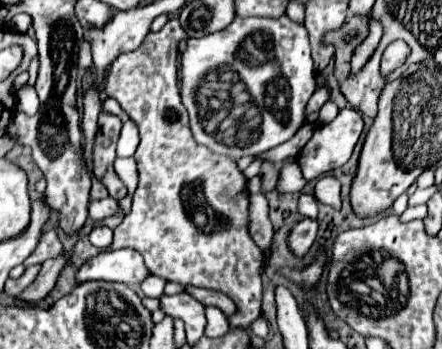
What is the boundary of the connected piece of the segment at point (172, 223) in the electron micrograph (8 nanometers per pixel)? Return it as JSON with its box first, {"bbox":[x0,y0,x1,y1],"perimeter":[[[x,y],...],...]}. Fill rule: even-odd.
{"bbox":[102,19,264,329],"perimeter":[[[170,19],[158,33],[148,33],[142,45],[134,51],[116,57],[104,79],[104,93],[120,103],[128,117],[140,129],[140,145],[136,151],[140,183],[132,199],[132,211],[116,227],[114,239],[102,251],[134,247],[142,253],[152,275],[184,285],[206,287],[226,293],[236,303],[236,313],[230,315],[230,329],[248,329],[262,313],[262,265],[264,253],[254,245],[248,233],[248,189],[236,161],[226,155],[216,155],[204,145],[198,145],[190,133],[188,113],[180,101],[178,89],[178,43],[186,39],[178,19]]]}

